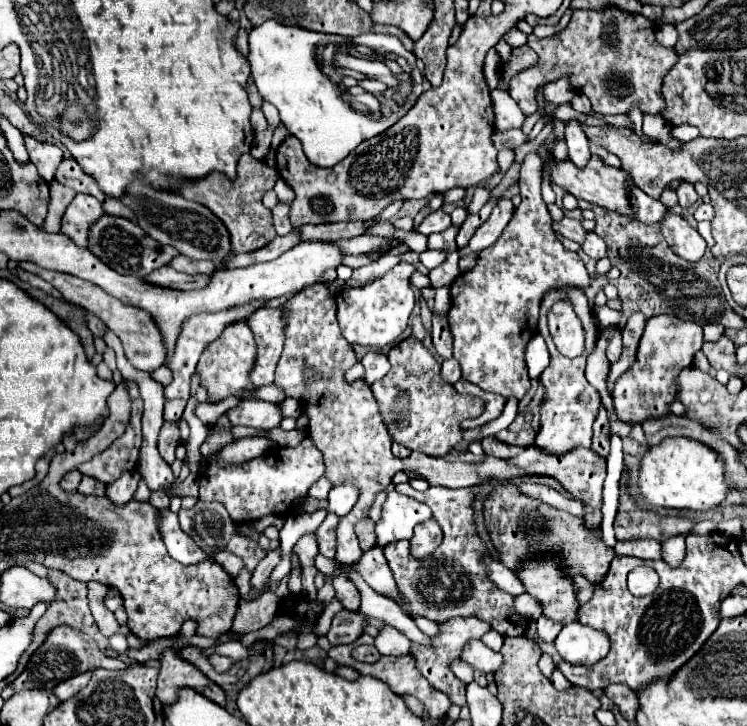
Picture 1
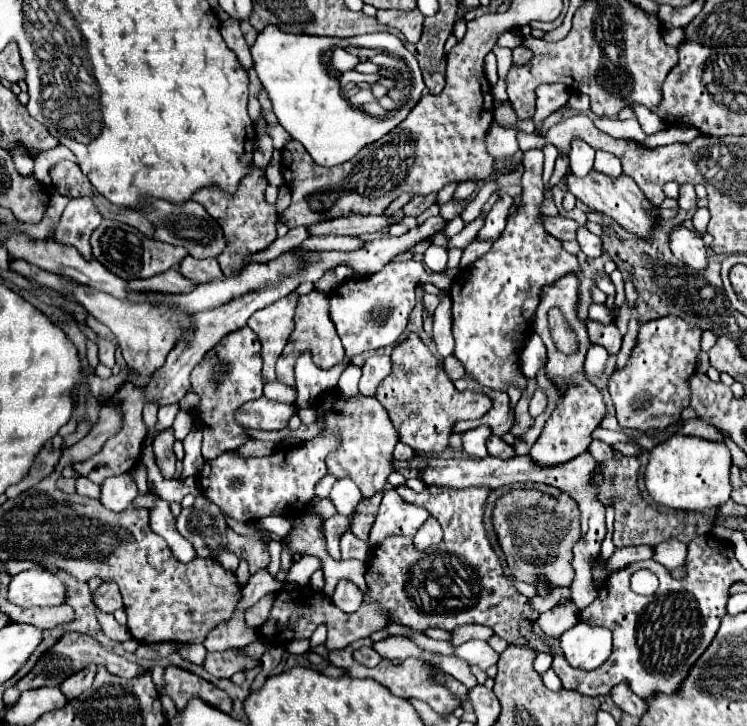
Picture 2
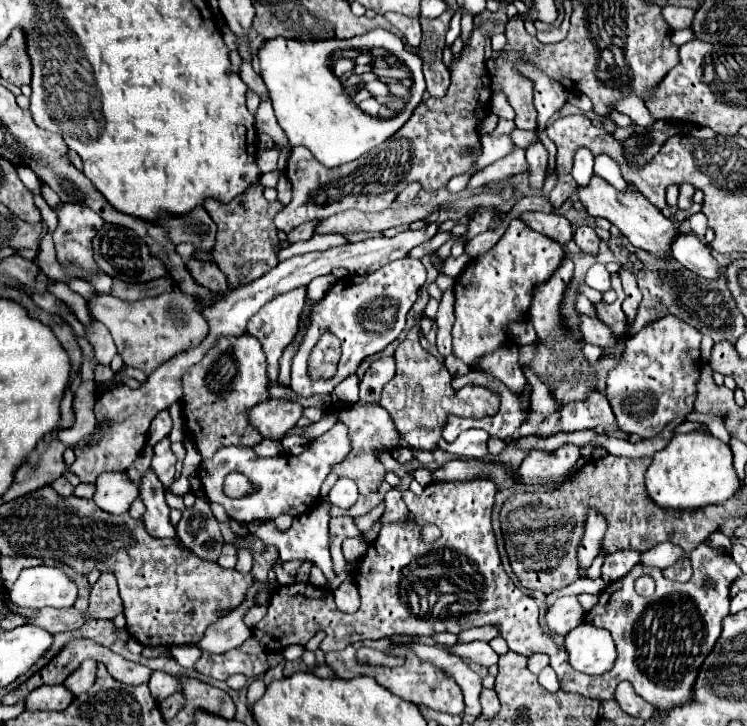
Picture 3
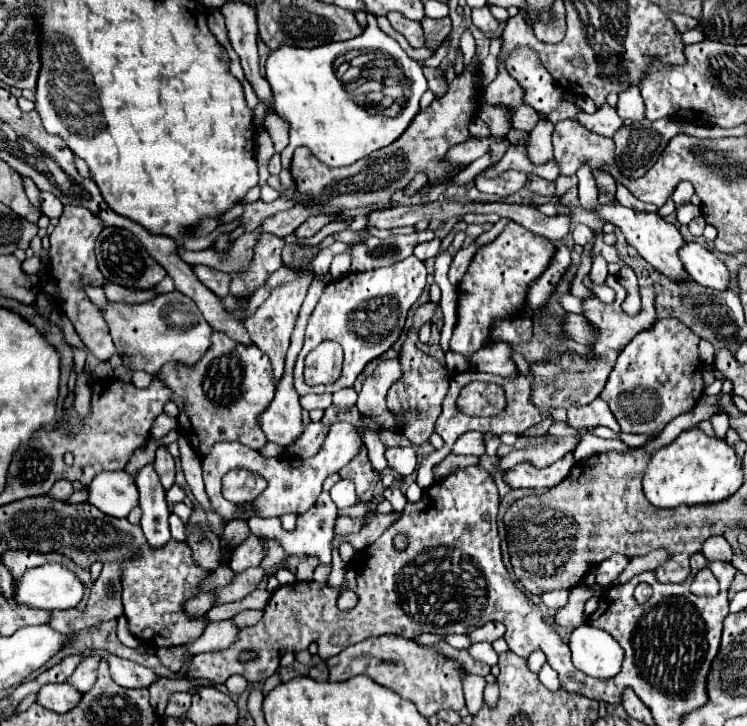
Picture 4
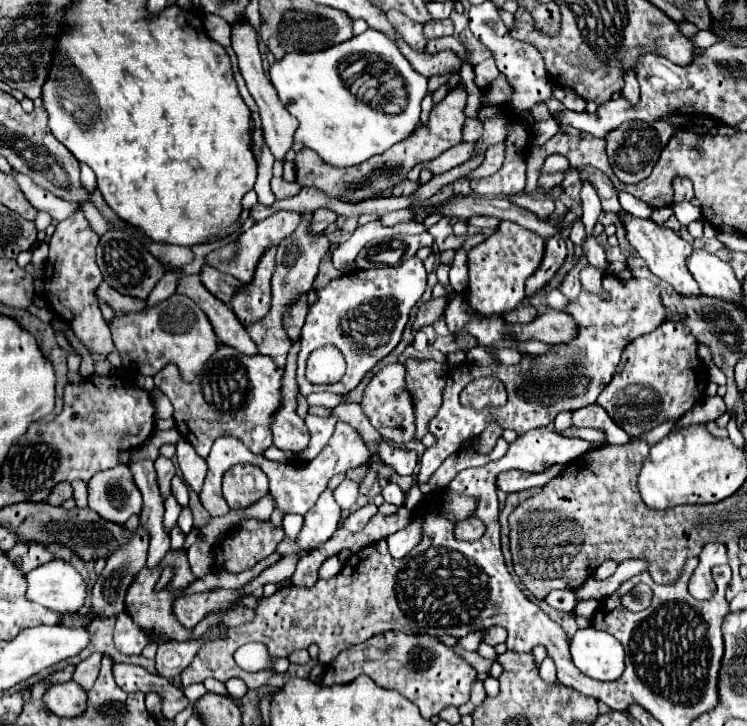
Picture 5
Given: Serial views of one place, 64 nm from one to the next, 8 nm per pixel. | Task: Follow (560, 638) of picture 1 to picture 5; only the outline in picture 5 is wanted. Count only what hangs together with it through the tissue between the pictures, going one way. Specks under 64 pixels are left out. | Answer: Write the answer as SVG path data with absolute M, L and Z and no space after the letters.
M594 626L576 630L576 634L570 640L570 652L572 652L574 666L590 678L612 682L624 672L624 648L622 648L622 644L614 636L610 636L608 632L596 630Z

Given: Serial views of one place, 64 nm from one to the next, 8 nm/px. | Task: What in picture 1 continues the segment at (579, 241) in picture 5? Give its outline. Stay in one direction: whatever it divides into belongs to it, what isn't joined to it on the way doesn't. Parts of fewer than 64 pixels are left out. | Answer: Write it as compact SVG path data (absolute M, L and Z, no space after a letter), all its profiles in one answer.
M590 232L590 236L586 236L586 240L584 240L584 244L582 244L582 250L584 250L590 258L594 258L594 260L606 258L606 254L608 254L608 248L606 248L604 240L602 240L598 234L594 234L594 232Z

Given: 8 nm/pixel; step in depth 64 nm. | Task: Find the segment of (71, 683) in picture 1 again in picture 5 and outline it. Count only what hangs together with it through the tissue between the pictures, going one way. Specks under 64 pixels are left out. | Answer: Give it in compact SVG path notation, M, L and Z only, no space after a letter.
M90 654L86 660L82 660L80 664L76 664L76 670L74 670L74 682L78 686L82 686L86 692L92 688L92 684L96 682L96 676L98 676L98 670L100 670L100 660L102 660L102 654Z

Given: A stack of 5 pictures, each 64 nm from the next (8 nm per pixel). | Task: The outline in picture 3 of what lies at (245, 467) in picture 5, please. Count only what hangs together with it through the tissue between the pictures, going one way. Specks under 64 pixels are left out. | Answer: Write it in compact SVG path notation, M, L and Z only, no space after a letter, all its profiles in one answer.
M238 472L228 474L226 482L224 482L224 492L228 492L228 496L244 496L252 490L252 486L248 484L248 478L240 476Z

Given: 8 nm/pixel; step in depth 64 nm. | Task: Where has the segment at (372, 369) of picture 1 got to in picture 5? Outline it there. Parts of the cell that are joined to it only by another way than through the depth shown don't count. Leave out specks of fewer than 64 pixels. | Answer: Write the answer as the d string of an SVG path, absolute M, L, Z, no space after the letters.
M400 362L388 364L382 370L378 370L372 380L366 384L362 402L360 402L364 414L370 418L370 424L384 436L394 442L408 442L414 436L414 412L412 412L412 400L408 400L408 392L404 392L404 366Z

